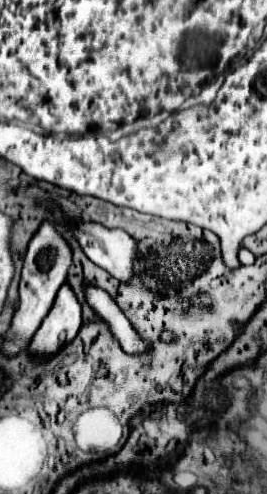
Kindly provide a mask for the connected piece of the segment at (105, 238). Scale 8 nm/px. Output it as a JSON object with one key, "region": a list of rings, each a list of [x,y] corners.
{"region":[[[86,222],[74,230],[86,256],[108,270],[114,278],[128,282],[132,278],[132,262],[138,254],[136,242],[124,230],[108,230],[94,222]]]}

